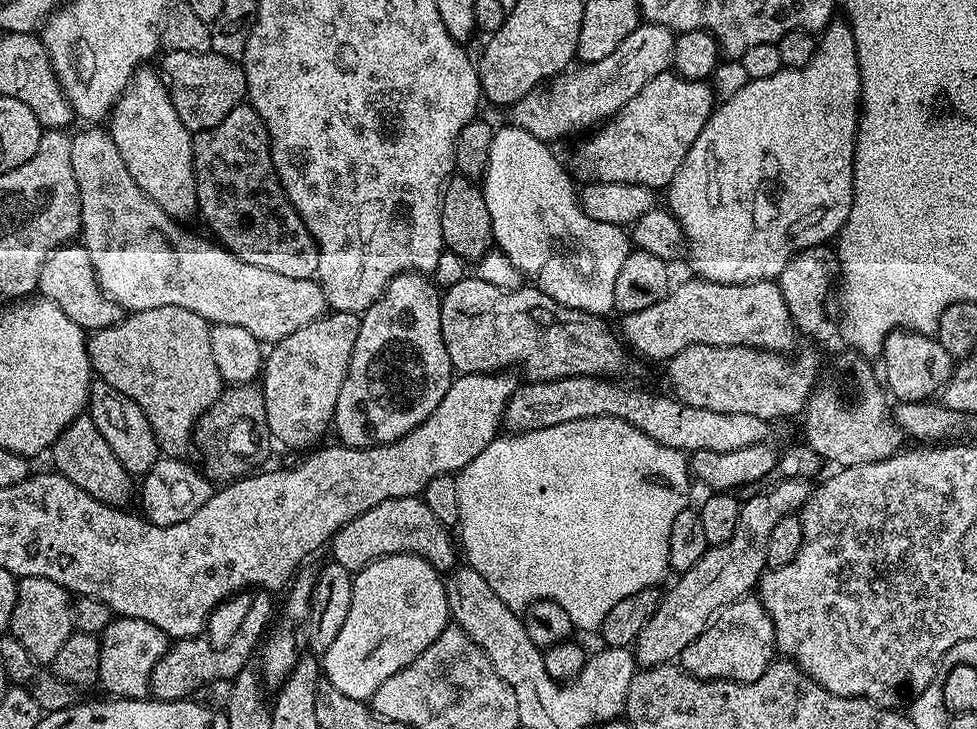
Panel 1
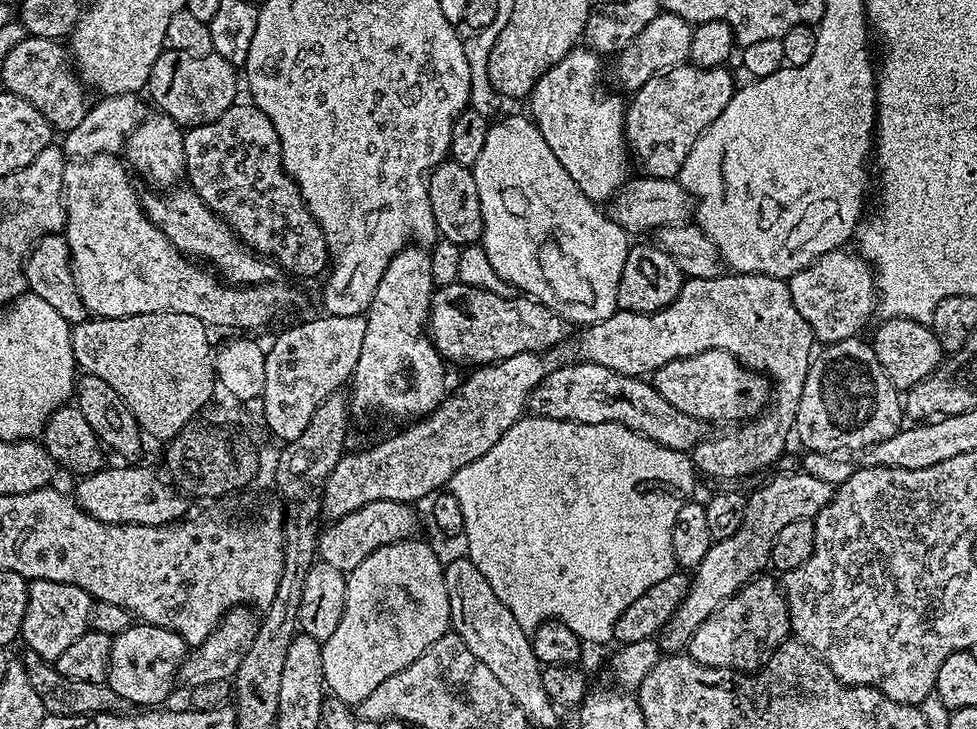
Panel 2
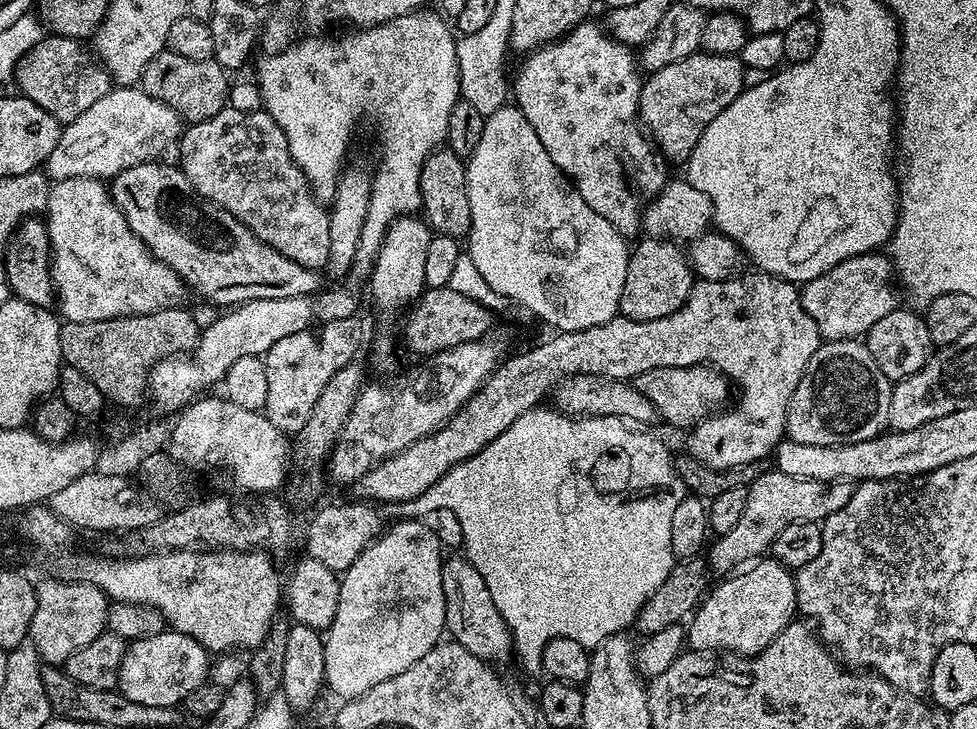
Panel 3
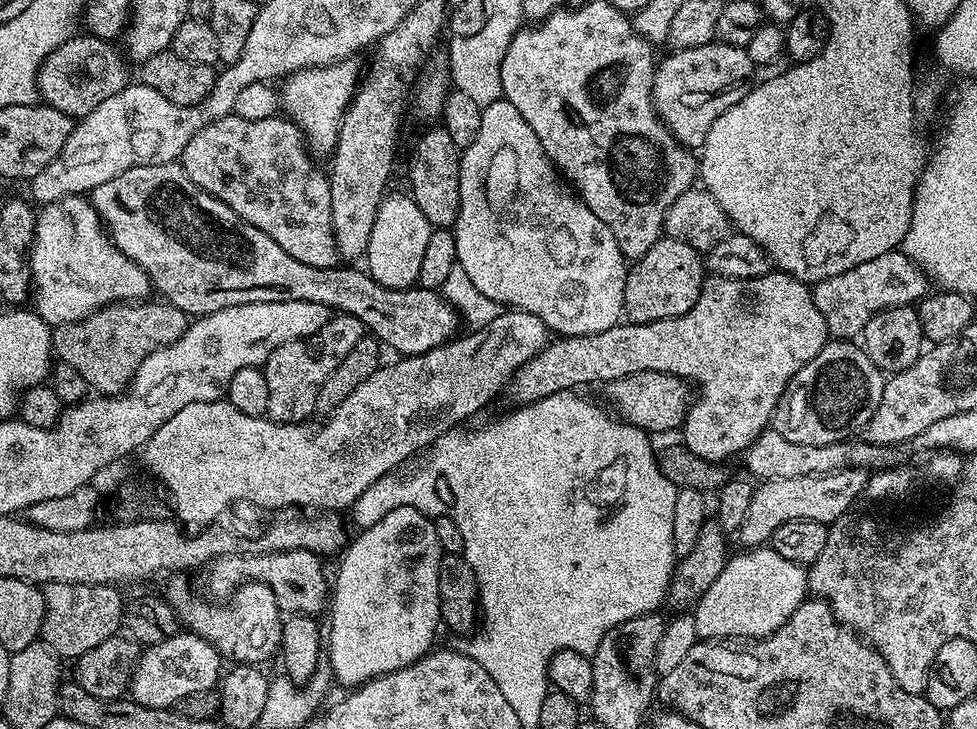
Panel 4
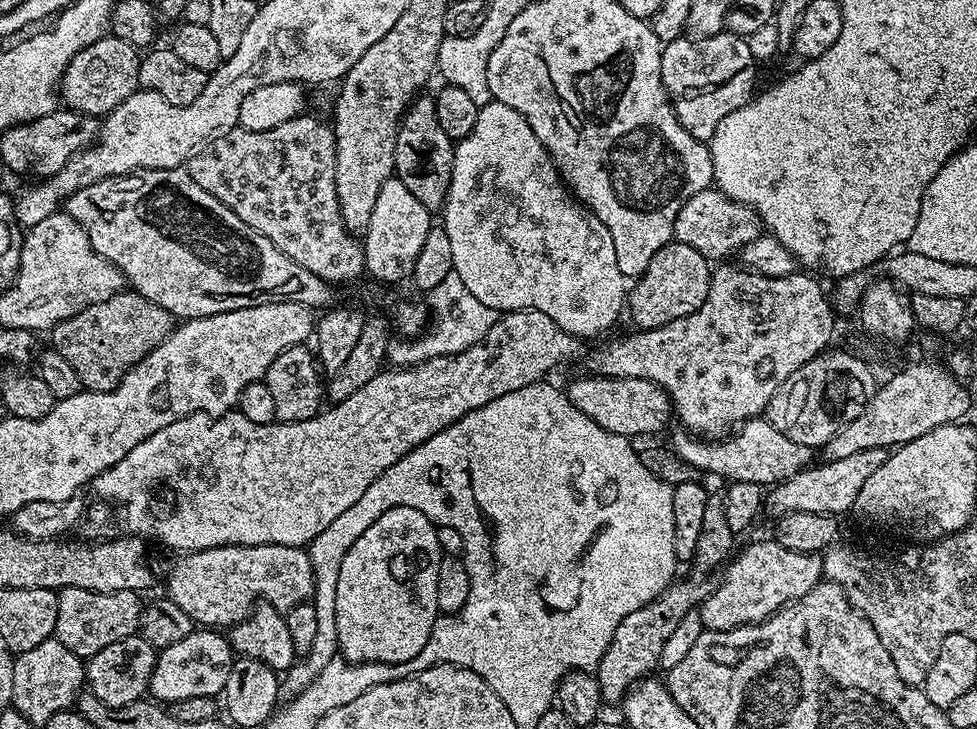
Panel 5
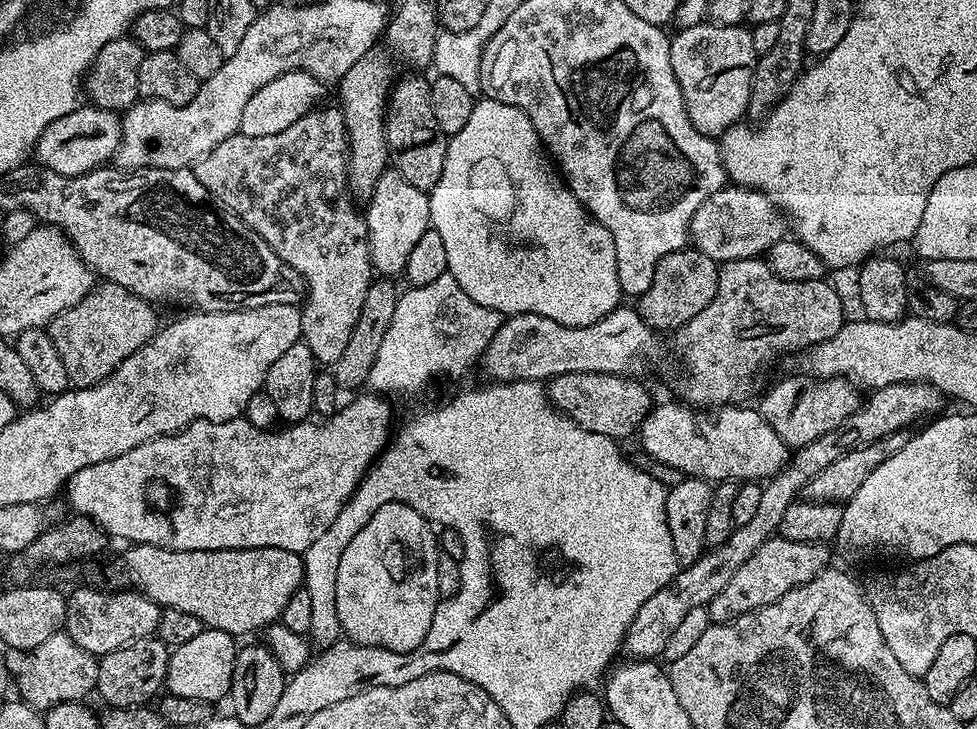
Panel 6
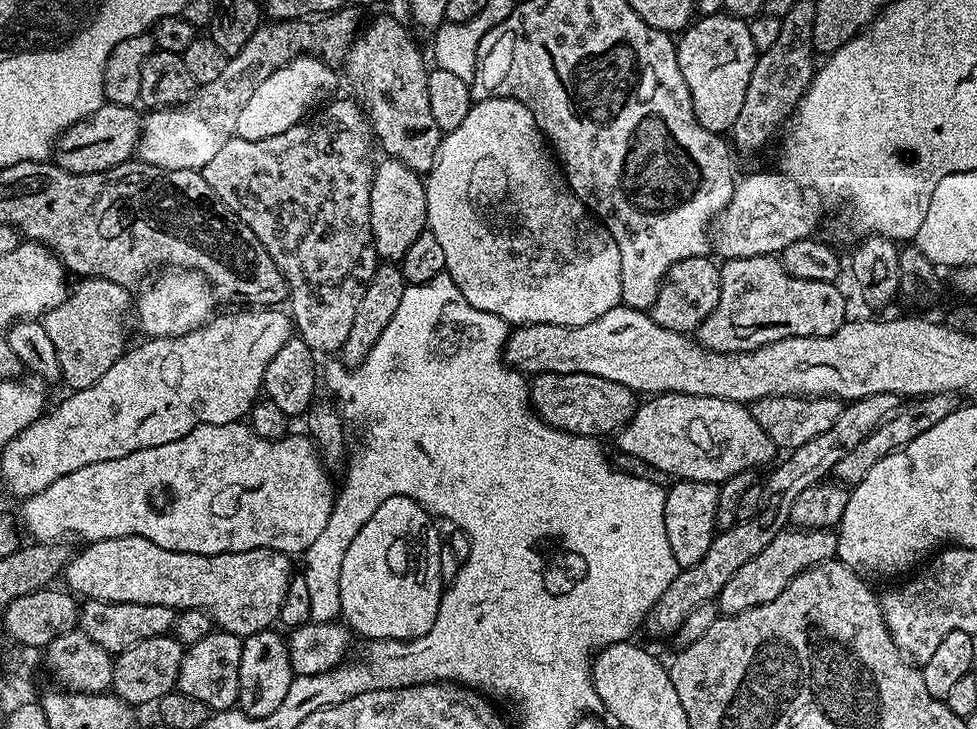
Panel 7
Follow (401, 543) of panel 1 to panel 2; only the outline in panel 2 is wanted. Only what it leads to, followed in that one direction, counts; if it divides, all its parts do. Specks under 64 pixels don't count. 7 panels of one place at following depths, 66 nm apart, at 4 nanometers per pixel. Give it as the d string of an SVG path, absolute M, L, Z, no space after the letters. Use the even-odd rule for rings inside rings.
M383 500L370 502L342 518L331 521L320 533L319 559L334 566L334 570L339 572L345 574L352 572L354 566L358 566L362 558L370 558L374 550L390 546L394 542L411 540L419 533L416 531L420 528L420 520L416 517L414 509L412 504Z

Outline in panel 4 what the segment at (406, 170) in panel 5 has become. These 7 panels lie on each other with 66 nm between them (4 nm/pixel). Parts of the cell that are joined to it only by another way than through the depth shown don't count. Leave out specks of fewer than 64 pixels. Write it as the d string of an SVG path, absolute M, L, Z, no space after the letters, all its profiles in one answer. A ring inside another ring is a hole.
M442 126L428 128L412 144L412 153L408 156L408 188L412 200L426 214L426 218L432 223L433 229L451 229L458 218L458 206L460 205L460 157L461 149L454 146L450 134Z

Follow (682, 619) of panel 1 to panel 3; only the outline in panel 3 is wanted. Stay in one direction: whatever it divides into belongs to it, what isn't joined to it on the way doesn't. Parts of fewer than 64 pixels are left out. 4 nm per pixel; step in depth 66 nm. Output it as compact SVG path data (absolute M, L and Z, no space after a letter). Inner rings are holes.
M769 470L762 473L753 484L749 483L747 489L746 507L742 510L742 518L738 518L738 526L734 526L730 534L716 536L707 549L706 560L713 573L732 574L745 562L763 557L771 549L774 538L794 522L822 522L834 514L834 510L842 510L842 506L846 506L850 500L853 485L846 480L790 478L790 474Z

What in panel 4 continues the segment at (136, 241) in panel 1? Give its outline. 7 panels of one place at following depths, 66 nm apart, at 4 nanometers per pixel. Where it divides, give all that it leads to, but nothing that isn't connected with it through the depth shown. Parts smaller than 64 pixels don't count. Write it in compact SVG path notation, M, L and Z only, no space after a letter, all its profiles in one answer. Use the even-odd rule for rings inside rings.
M87 195L63 196L58 202L45 204L39 209L36 217L36 232L32 236L32 247L30 249L30 279L34 285L34 300L36 296L36 304L34 311L42 317L42 319L50 326L58 324L69 324L70 322L78 322L82 318L86 318L90 314L94 314L98 310L102 310L107 304L119 304L121 302L140 302L145 298L153 295L154 289L152 280L144 273L142 266L138 266L126 254L122 254L112 242L111 236L108 235L103 220L96 213L96 207L92 204L91 199Z

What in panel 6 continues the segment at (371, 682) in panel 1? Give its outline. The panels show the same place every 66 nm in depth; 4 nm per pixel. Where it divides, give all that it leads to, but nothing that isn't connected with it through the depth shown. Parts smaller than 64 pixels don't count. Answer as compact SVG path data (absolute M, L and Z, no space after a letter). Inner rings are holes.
M387 504L346 546L338 566L338 622L341 633L353 644L399 652L413 652L422 646L442 599L438 590L438 558L442 553L437 533L432 531L433 525L418 510L405 504Z

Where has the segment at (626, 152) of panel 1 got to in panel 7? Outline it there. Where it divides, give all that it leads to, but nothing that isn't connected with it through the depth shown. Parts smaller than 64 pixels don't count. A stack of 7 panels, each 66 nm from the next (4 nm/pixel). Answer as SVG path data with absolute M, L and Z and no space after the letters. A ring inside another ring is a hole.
M723 10L713 16L700 16L679 33L675 46L678 70L682 70L682 78L686 78L698 122L711 132L731 133L742 111L746 86L750 86L750 74L754 74L758 55L750 38L748 21L729 16Z

